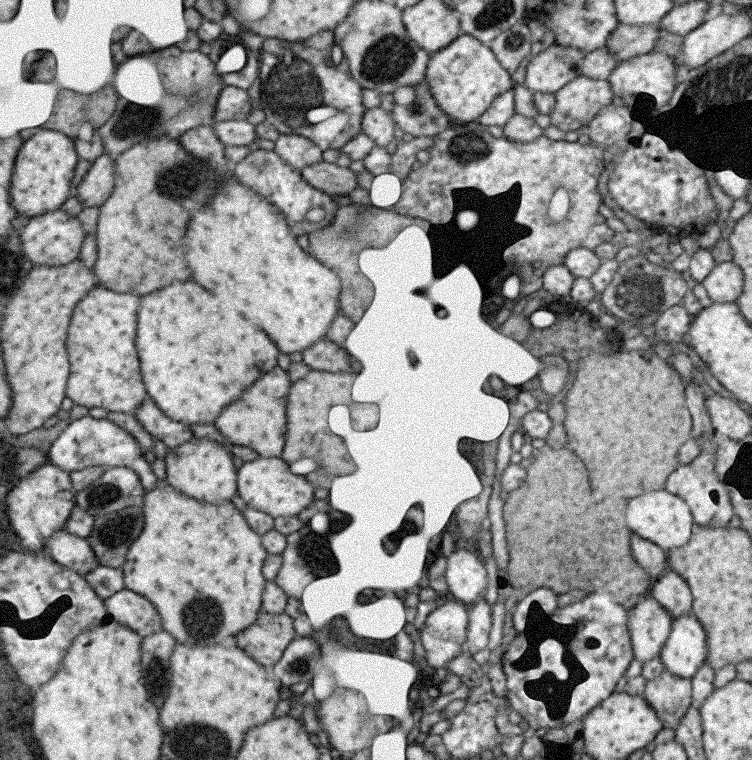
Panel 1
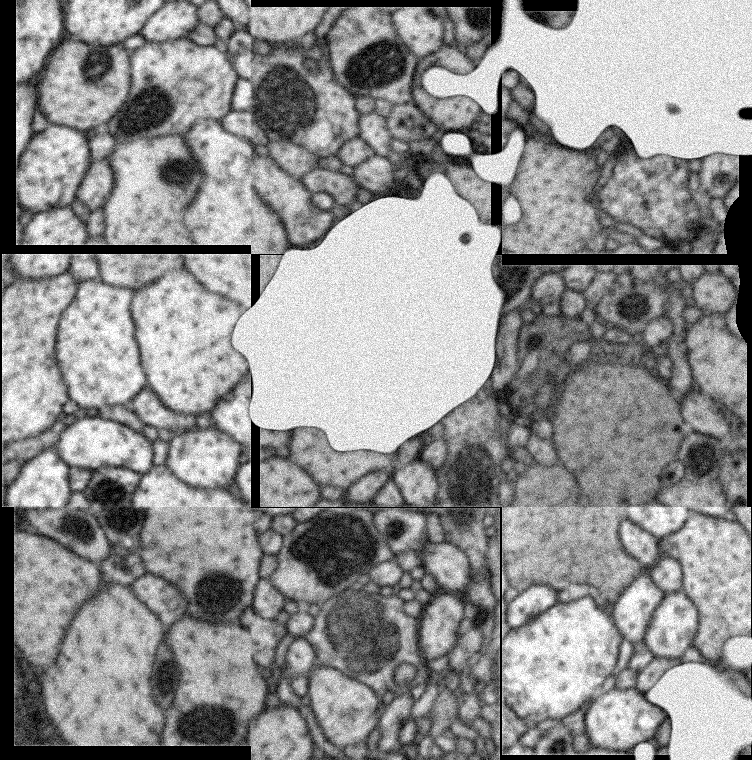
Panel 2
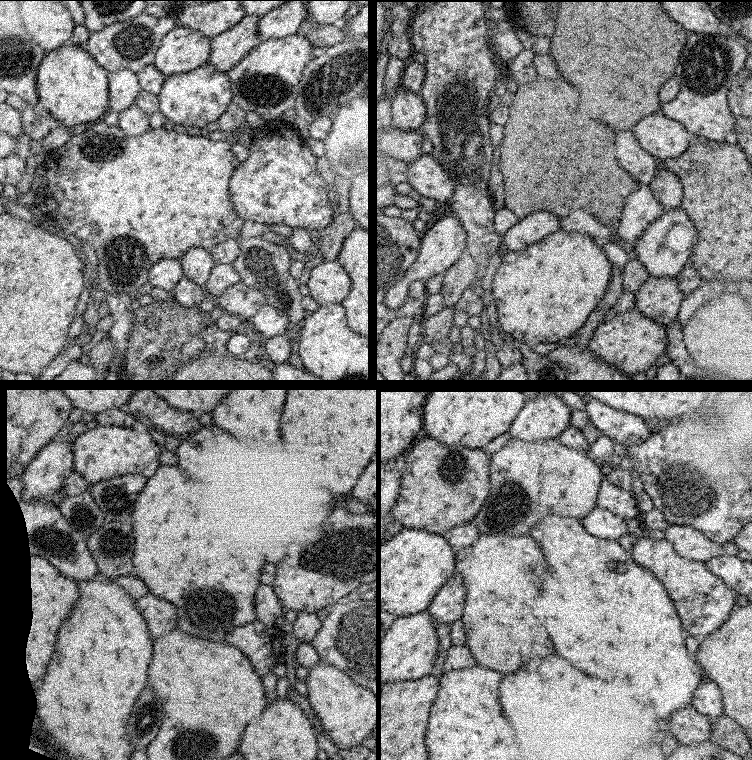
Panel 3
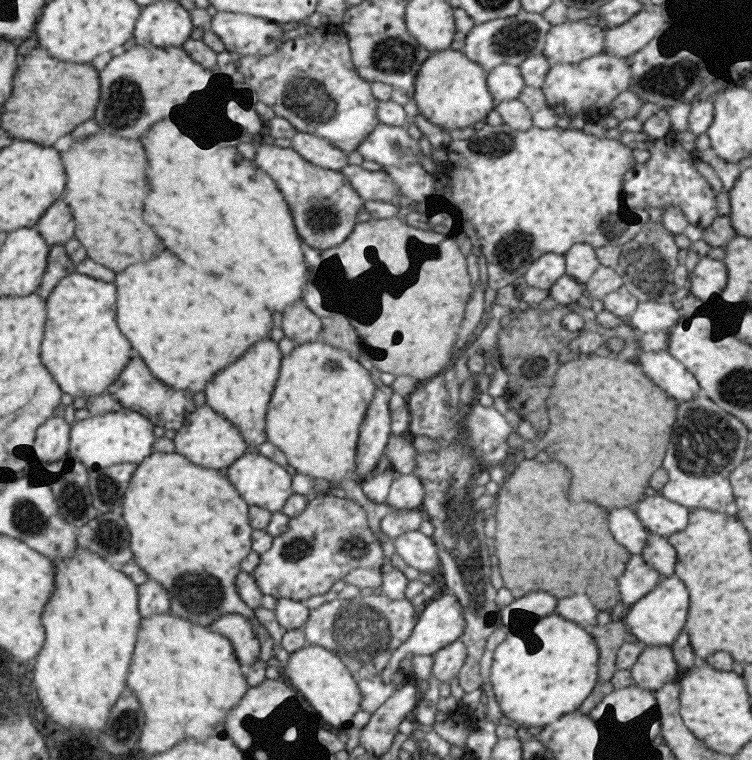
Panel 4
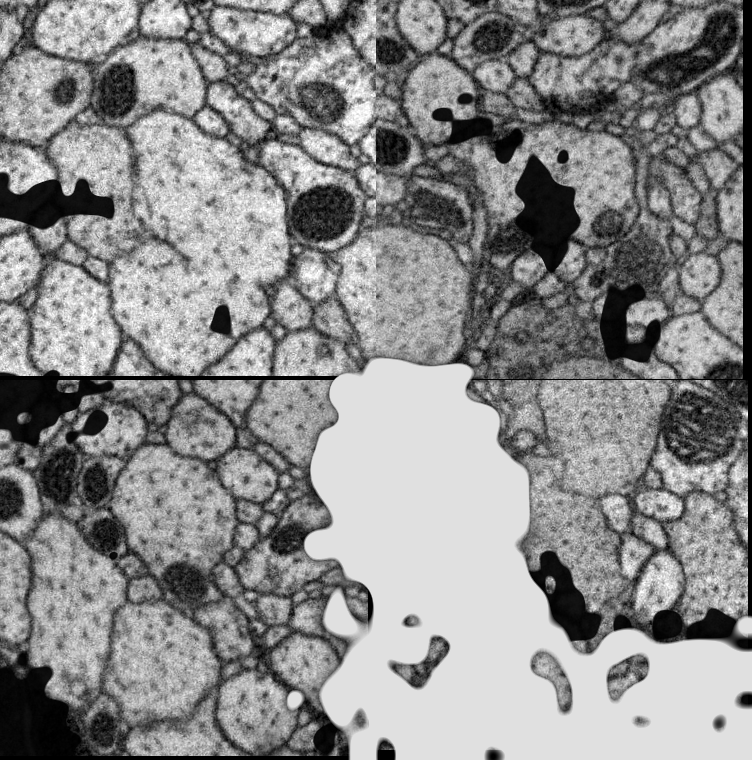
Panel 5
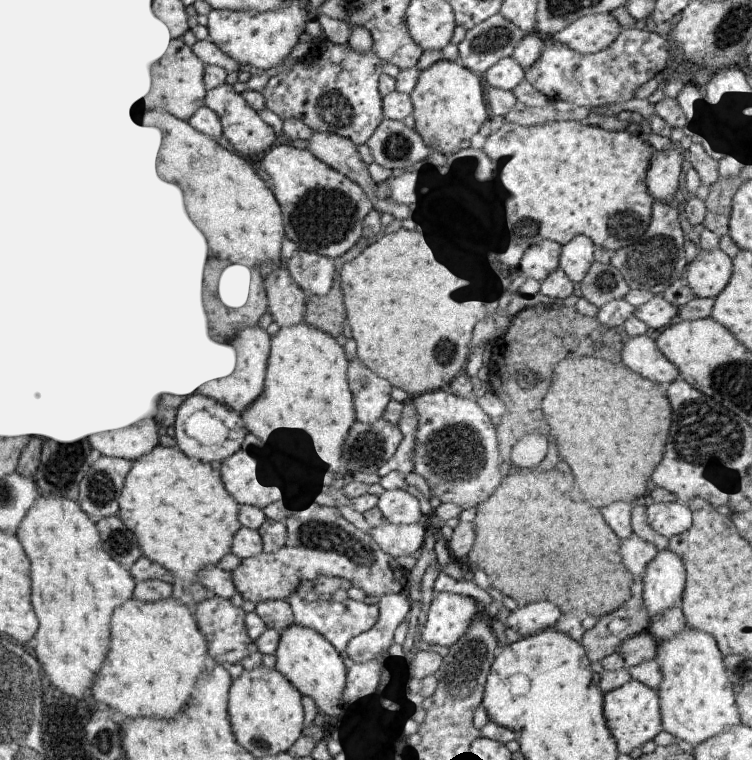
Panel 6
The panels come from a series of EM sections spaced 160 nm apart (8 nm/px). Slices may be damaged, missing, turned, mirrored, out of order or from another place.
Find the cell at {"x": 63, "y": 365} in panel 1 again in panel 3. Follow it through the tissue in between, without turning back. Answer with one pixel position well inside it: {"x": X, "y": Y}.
{"x": 28, "y": 407}

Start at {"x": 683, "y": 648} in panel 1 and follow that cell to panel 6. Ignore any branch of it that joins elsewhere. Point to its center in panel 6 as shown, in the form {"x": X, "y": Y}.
{"x": 663, "y": 584}

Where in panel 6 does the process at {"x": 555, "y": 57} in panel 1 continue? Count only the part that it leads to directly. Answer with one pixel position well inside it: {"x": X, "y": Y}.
{"x": 592, "y": 34}

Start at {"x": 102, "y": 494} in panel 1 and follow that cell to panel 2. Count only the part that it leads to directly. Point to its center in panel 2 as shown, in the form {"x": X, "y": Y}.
{"x": 110, "y": 491}

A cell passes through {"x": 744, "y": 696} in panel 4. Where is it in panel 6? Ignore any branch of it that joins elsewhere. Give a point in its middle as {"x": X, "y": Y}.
{"x": 697, "y": 702}

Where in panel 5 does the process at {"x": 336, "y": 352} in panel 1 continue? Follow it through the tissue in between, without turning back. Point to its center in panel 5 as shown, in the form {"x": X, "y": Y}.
{"x": 291, "y": 309}

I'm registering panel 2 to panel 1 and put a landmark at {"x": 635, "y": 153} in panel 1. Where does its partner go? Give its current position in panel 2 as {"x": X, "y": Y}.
{"x": 622, "y": 163}

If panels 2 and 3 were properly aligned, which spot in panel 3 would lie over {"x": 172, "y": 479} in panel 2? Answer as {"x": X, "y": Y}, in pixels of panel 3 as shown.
{"x": 177, "y": 488}

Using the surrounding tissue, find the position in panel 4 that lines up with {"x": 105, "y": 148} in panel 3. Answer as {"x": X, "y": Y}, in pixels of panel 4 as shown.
{"x": 490, "y": 147}

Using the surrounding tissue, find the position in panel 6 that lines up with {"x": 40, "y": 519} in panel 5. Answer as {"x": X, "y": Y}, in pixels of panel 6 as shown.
{"x": 49, "y": 524}

